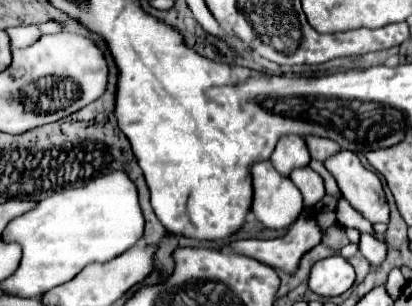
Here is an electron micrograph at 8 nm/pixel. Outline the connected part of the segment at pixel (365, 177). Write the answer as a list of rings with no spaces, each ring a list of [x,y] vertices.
[[[341,150],[325,160],[325,168],[337,180],[343,198],[371,224],[389,224],[389,204],[375,172],[367,170],[355,152]]]

